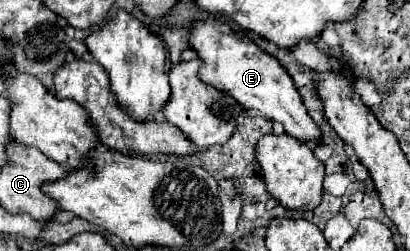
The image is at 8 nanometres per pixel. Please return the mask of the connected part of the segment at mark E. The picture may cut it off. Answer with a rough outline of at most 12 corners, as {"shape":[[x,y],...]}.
{"shape":[[195,20],[199,78],[319,142],[293,78],[227,22]]}

